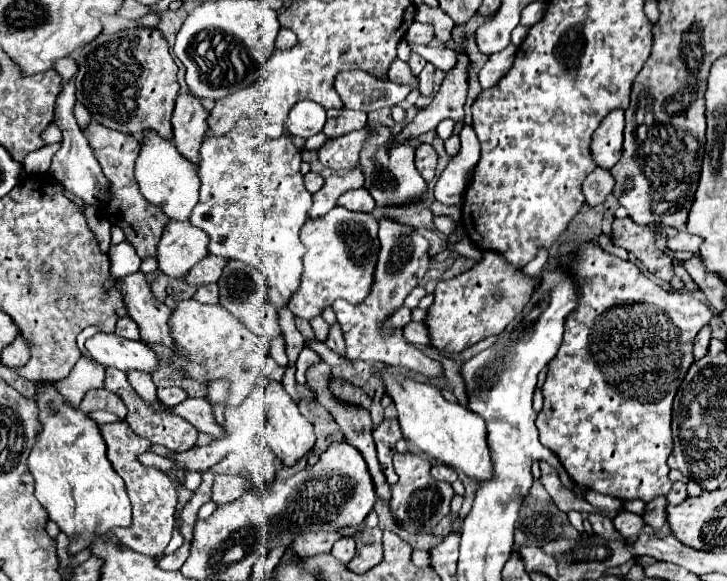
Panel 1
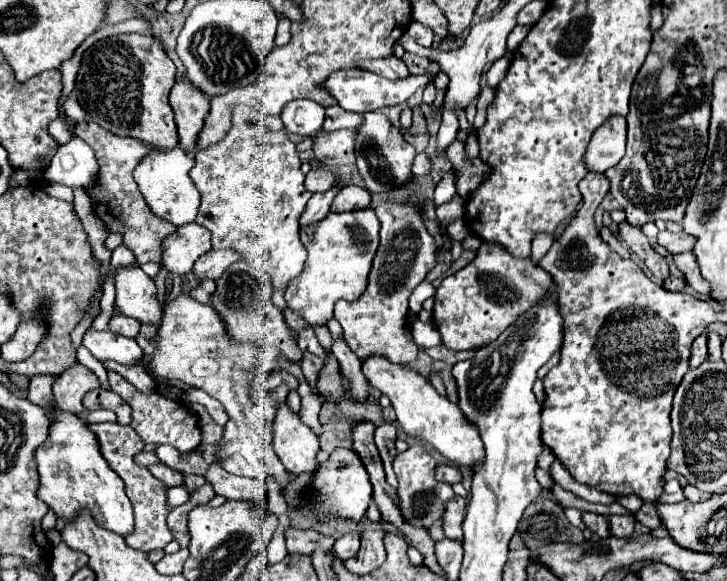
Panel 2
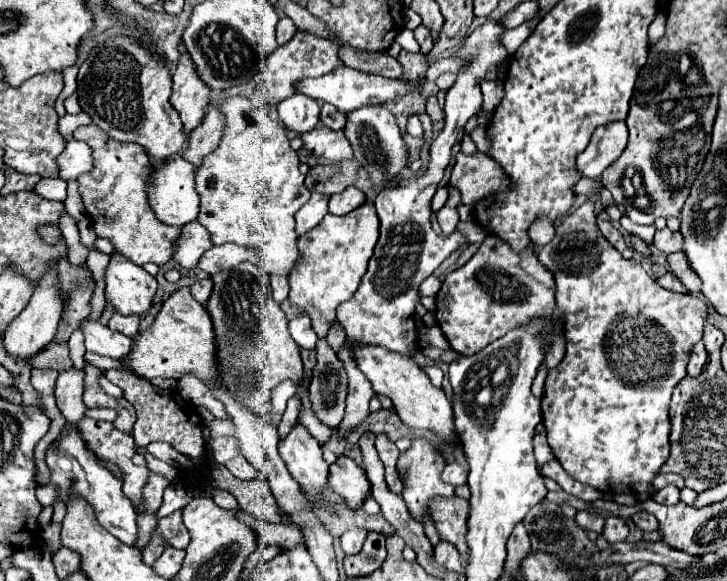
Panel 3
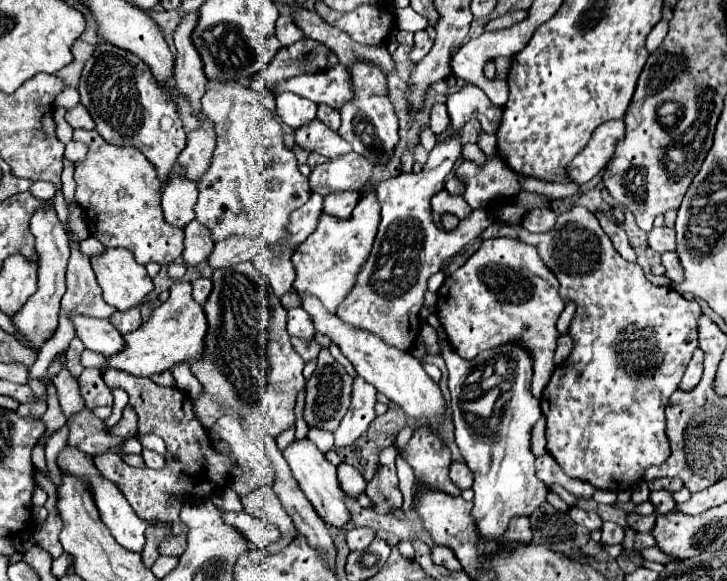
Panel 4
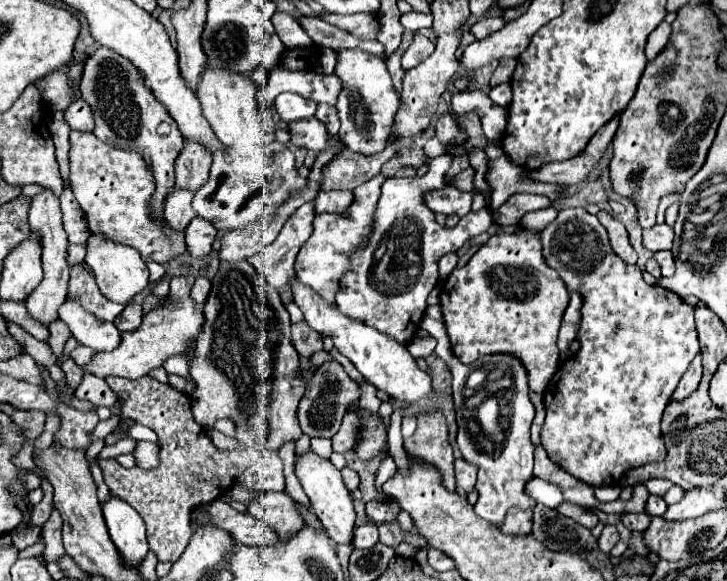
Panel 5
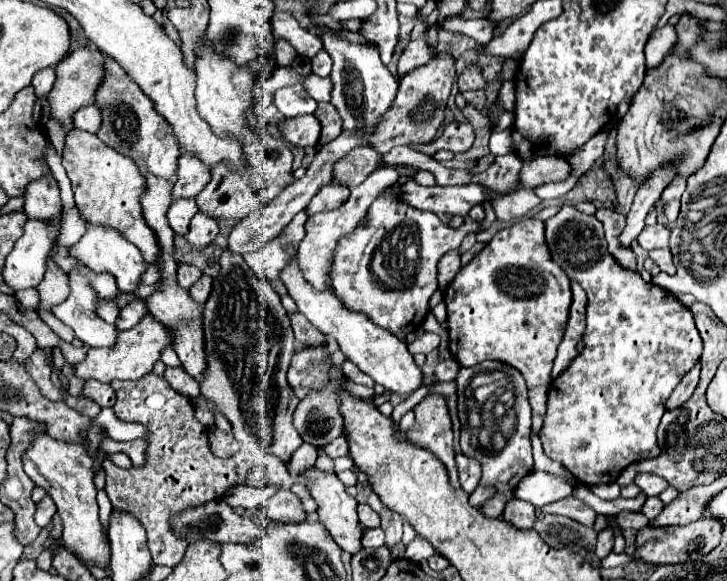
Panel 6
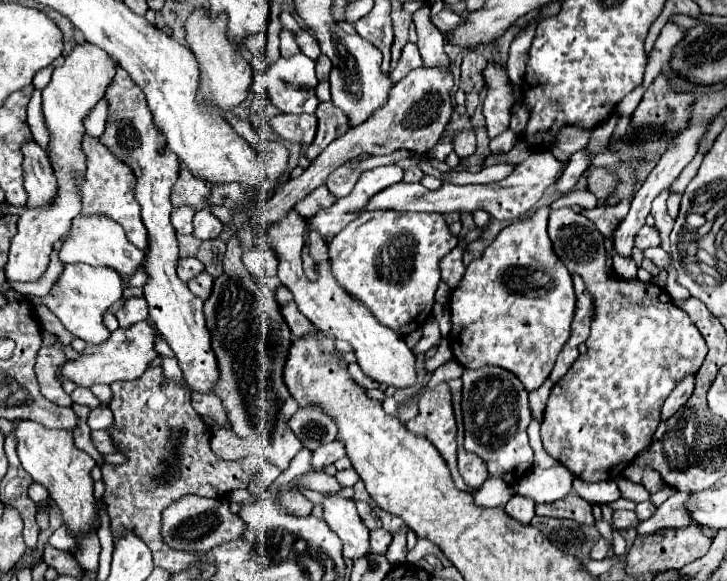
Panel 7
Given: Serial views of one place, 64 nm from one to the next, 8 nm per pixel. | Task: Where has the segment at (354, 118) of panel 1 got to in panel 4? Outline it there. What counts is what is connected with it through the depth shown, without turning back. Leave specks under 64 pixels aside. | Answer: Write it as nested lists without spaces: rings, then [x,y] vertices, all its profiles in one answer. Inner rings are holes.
[[[320,104],[318,106],[318,120],[322,120],[328,128],[332,130],[338,130],[340,128],[340,116],[338,116],[338,110],[326,106],[326,104]]]

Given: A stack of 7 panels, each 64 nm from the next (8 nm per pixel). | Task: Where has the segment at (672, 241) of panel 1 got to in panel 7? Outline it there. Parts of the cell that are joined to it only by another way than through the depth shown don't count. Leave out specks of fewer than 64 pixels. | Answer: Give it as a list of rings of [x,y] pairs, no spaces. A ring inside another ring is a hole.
[[[642,226],[640,232],[636,234],[634,238],[634,246],[640,248],[640,250],[646,250],[646,248],[652,248],[652,246],[660,246],[660,236],[658,236],[658,230],[654,226]]]

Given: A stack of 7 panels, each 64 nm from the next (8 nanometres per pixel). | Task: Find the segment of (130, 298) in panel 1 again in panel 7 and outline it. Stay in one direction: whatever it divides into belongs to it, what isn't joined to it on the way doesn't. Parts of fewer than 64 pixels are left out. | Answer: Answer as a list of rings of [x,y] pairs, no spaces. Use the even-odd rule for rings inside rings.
[[[80,214],[72,220],[72,228],[70,228],[68,236],[64,238],[64,244],[60,250],[60,260],[64,264],[84,262],[90,266],[108,266],[108,268],[114,268],[116,272],[120,272],[120,276],[126,282],[140,268],[140,264],[144,260],[144,252],[134,248],[128,242],[128,238],[124,236],[124,228],[118,222],[114,222],[110,216]]]

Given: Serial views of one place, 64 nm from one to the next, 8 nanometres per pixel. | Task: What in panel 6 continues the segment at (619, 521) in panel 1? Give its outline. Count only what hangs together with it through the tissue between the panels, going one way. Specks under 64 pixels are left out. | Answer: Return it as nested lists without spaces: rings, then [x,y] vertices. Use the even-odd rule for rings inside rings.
[[[604,528],[600,534],[598,534],[598,544],[596,544],[596,556],[598,558],[604,558],[612,552],[612,546],[614,546],[614,534],[610,528]]]

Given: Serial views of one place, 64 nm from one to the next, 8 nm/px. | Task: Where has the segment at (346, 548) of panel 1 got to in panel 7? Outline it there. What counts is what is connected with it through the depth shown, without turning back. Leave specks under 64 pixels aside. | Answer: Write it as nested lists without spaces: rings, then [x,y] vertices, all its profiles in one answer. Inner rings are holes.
[[[384,528],[370,532],[370,550],[374,554],[386,554],[390,542],[392,542],[392,534],[388,530],[384,530]]]

